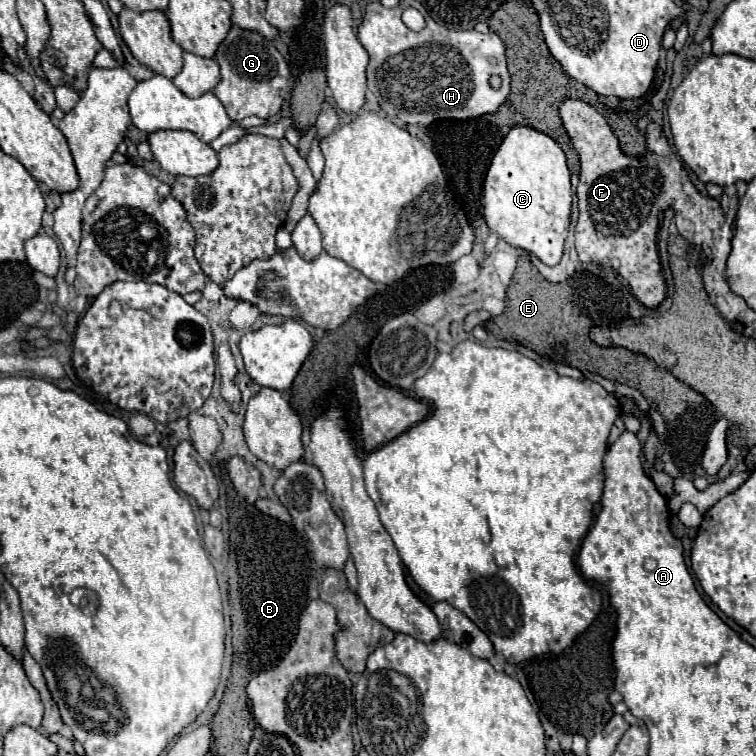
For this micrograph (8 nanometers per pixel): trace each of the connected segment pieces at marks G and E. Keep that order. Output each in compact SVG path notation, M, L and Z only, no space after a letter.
M231 26L213 58L221 70L221 80L213 88L213 94L223 102L231 120L279 114L283 98L289 92L289 66L271 40L263 38L259 32Z
M523 254L517 262L517 270L507 290L505 312L487 320L487 324L483 326L497 338L515 340L529 346L553 364L569 364L573 368L581 368L581 372L595 372L607 380L617 380L629 386L633 386L637 380L637 390L649 400L649 404L663 416L667 424L667 446L673 462L683 474L693 476L695 468L701 462L707 436L717 422L717 414L711 402L643 354L633 354L627 348L597 346L589 336L585 336L587 324L583 322L581 310L573 302L571 286L567 282L547 282L531 264L529 254Z

